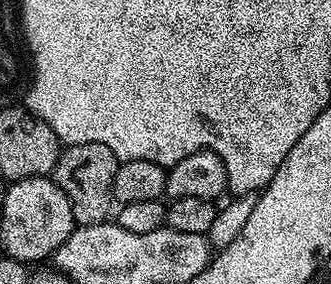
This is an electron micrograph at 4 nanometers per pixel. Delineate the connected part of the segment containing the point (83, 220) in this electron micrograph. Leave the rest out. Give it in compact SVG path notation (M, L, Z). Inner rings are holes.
M74 143L61 150L51 178L56 180L62 193L66 193L77 225L81 227L98 225L113 214L114 173L118 173L120 165L121 160L101 143Z

